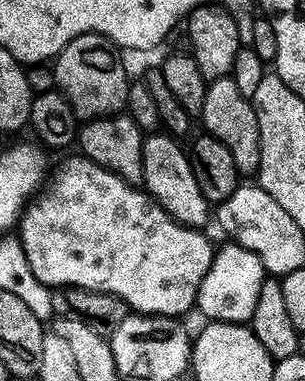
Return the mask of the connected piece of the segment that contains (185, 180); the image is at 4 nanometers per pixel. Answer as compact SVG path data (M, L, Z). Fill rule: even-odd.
M157 135L146 136L141 143L141 181L145 192L182 225L204 226L208 217L210 220L211 205L206 201L203 191L199 191L190 154L186 150L184 153L172 136L153 136Z

